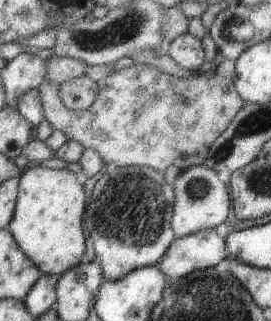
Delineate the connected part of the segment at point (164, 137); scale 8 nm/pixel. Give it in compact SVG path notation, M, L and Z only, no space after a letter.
M153 61L119 68L96 84L97 95L94 102L81 111L68 110L62 104L59 97L60 84L57 82L44 79L36 89L40 95L43 118L53 130L59 130L85 149L94 149L105 164L111 163L116 167L150 166L163 172L166 166L176 166L183 171L194 165L202 165L212 142L243 105L231 77L216 73L204 76L198 72L187 78L176 77L156 70Z

